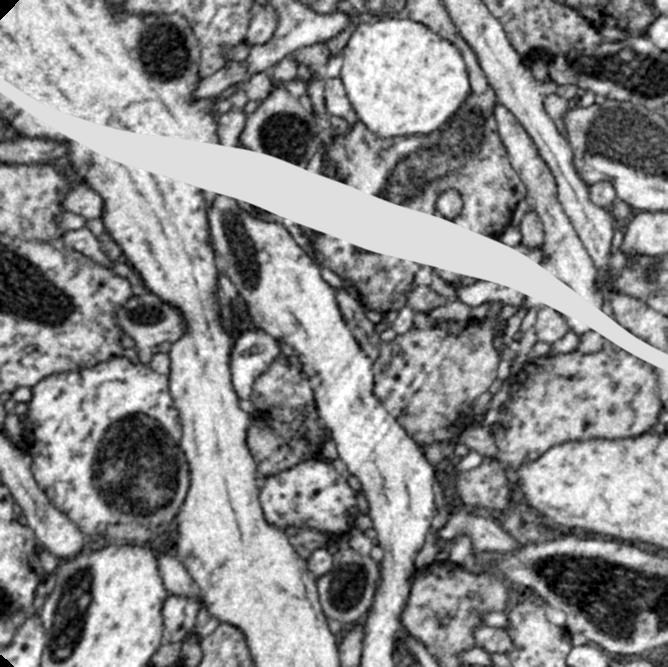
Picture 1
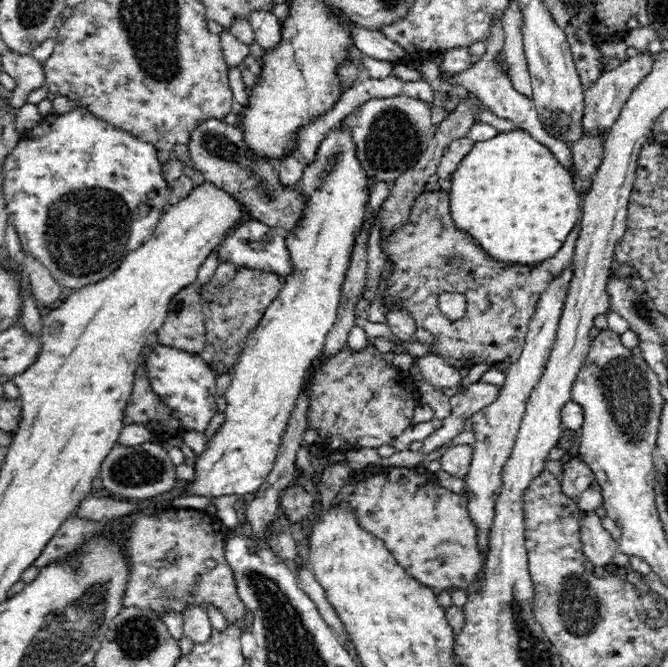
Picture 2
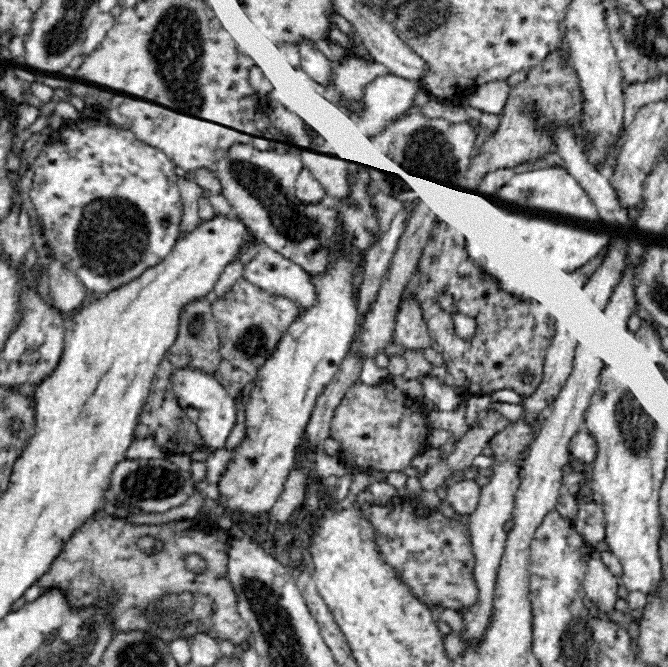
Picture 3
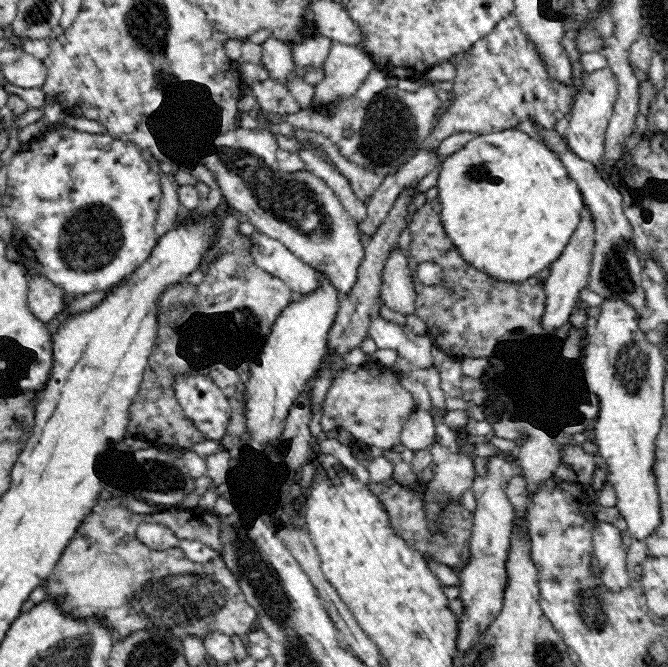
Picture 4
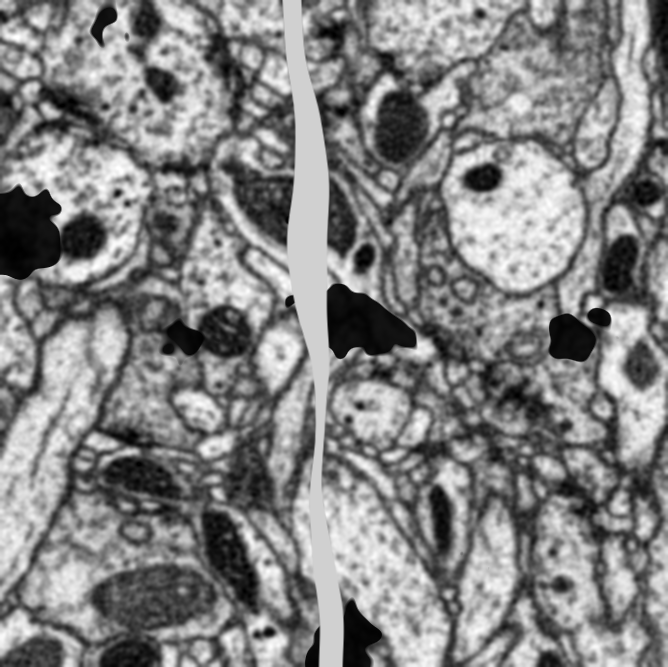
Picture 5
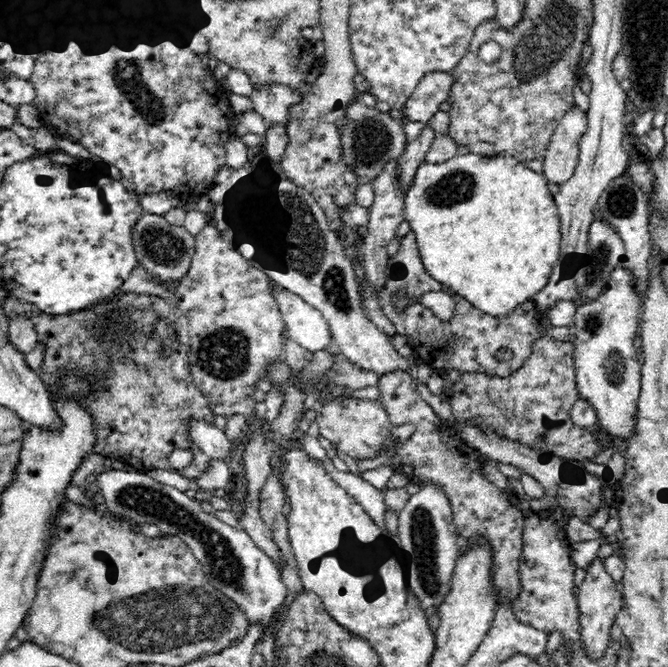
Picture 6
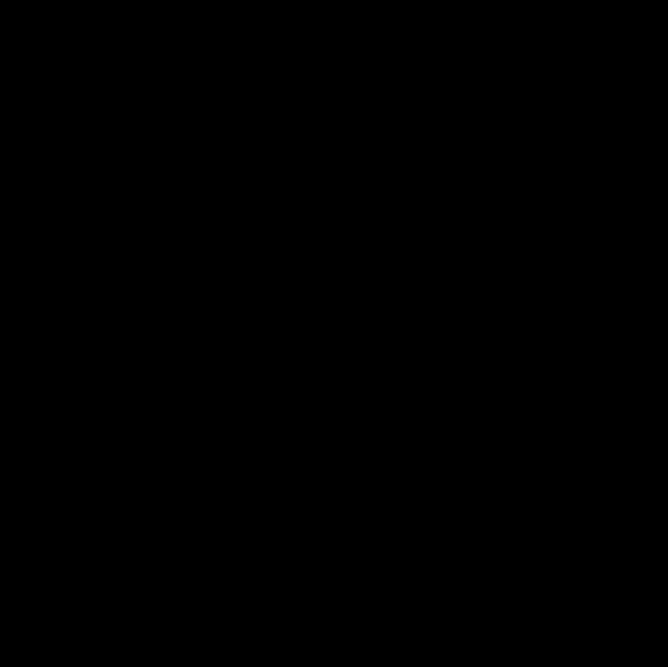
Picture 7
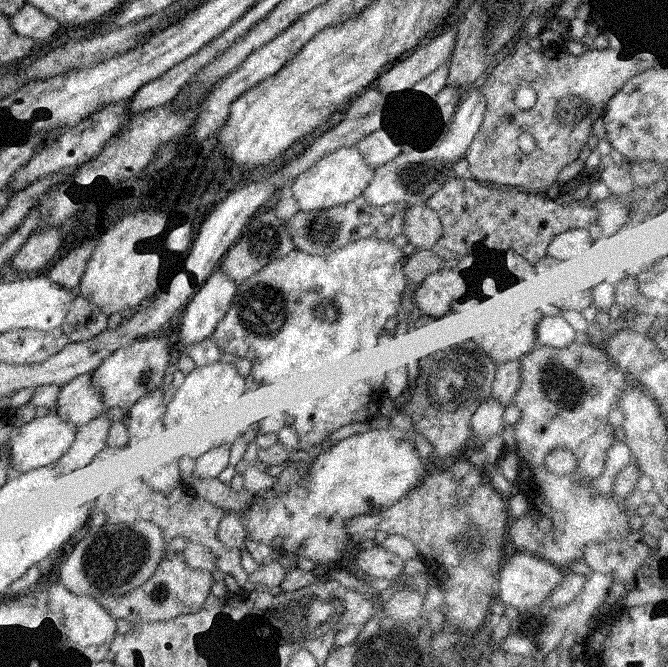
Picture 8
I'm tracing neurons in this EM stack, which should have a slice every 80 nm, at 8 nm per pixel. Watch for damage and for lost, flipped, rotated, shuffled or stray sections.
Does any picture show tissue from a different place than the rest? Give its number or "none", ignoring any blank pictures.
8

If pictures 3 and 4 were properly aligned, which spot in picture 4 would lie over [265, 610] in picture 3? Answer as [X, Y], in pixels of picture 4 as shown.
[270, 593]

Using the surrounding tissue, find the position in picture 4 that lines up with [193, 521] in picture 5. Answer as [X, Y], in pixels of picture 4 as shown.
[211, 523]

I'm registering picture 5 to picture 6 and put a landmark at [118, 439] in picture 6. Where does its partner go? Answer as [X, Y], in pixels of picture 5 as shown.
[115, 416]

